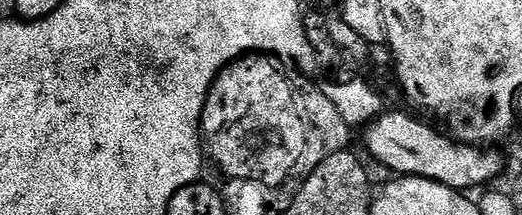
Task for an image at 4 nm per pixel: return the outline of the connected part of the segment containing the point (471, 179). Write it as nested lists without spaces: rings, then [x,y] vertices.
[[[383,112],[382,116],[365,126],[364,133],[367,151],[380,164],[387,165],[394,175],[423,177],[449,189],[470,191],[466,189],[481,190],[486,187],[481,185],[496,180],[502,173],[502,157],[497,148],[459,143],[453,136],[417,121],[410,113]]]

